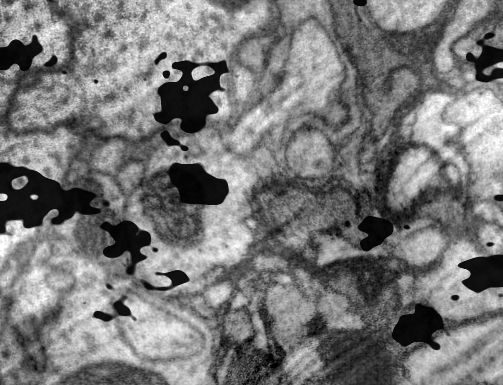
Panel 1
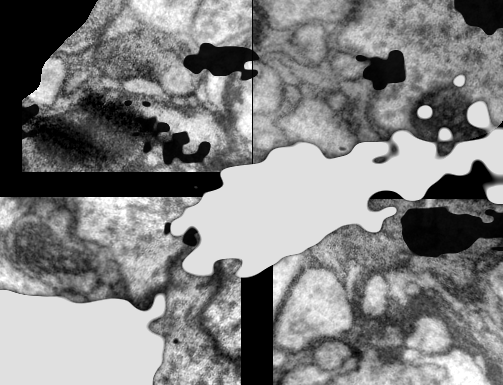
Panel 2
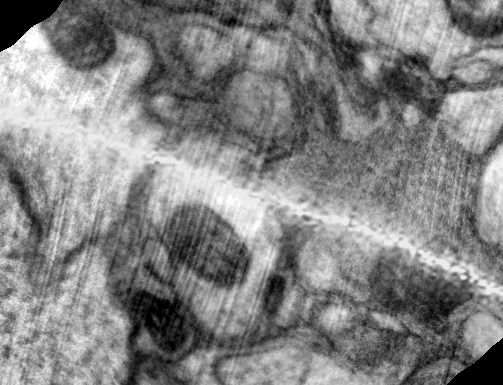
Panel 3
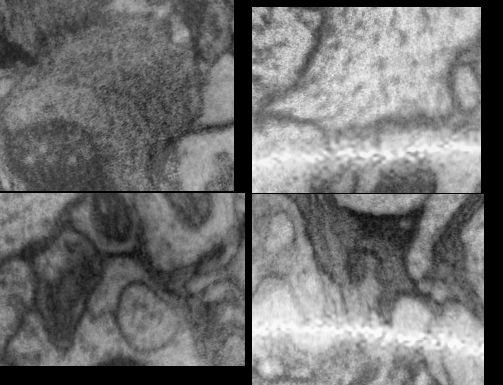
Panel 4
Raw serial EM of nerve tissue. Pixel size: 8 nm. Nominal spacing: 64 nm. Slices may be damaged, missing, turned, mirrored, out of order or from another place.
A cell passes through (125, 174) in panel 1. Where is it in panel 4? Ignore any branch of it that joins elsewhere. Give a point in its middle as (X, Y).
(368, 182)

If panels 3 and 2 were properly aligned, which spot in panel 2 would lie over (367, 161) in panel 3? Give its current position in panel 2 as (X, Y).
(408, 258)

